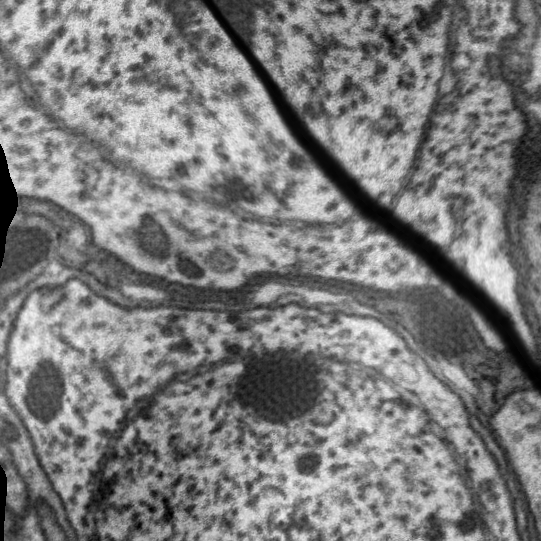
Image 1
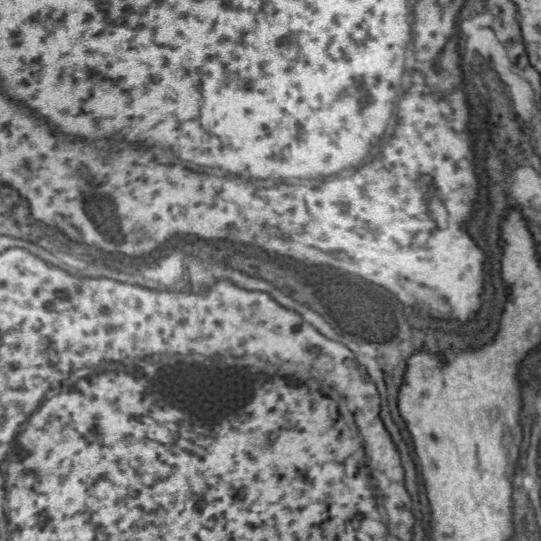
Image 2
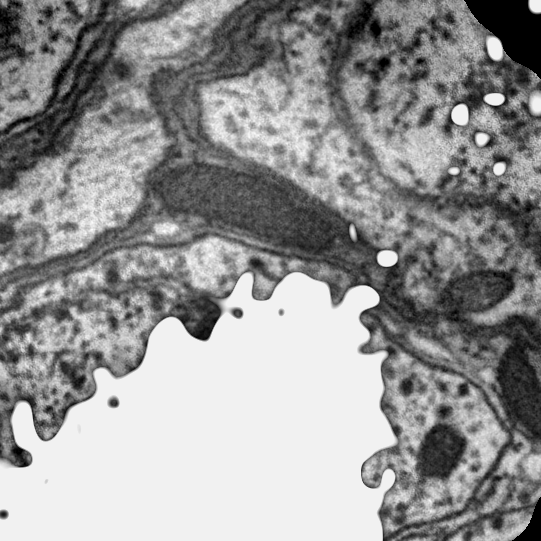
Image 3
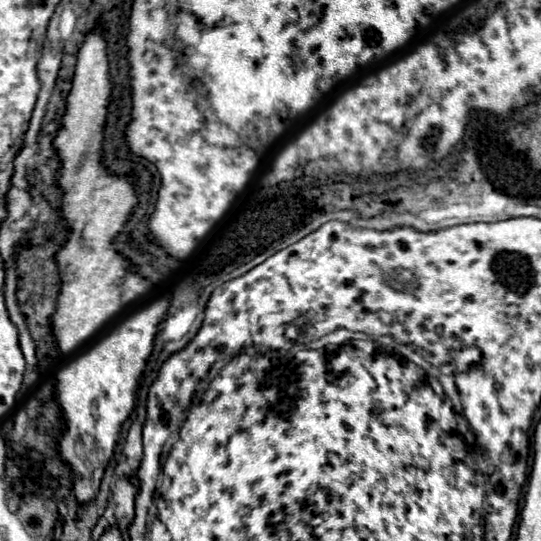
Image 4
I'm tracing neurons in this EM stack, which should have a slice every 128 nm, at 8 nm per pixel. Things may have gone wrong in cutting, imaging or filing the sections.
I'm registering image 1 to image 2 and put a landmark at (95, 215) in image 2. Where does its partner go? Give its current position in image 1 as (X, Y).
(169, 239)

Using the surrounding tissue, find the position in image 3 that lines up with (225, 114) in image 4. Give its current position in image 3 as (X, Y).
(369, 79)

